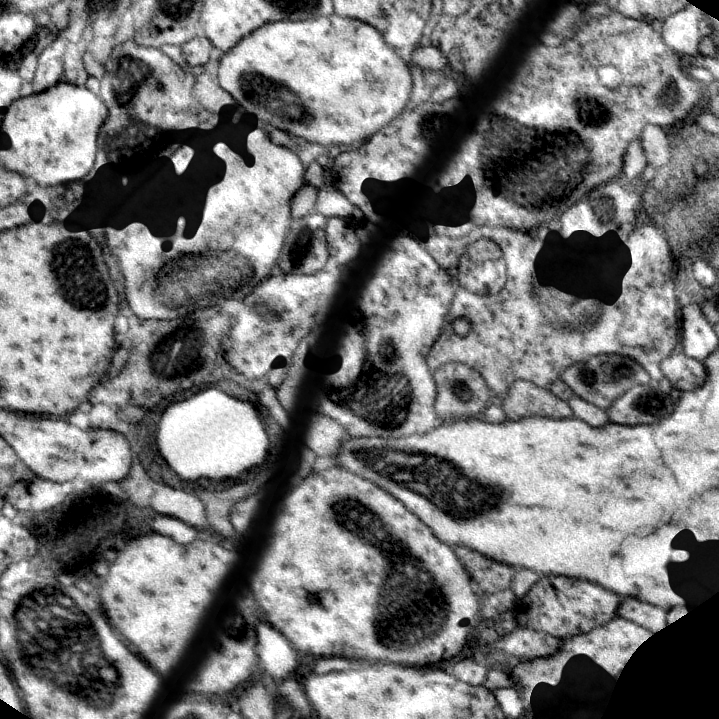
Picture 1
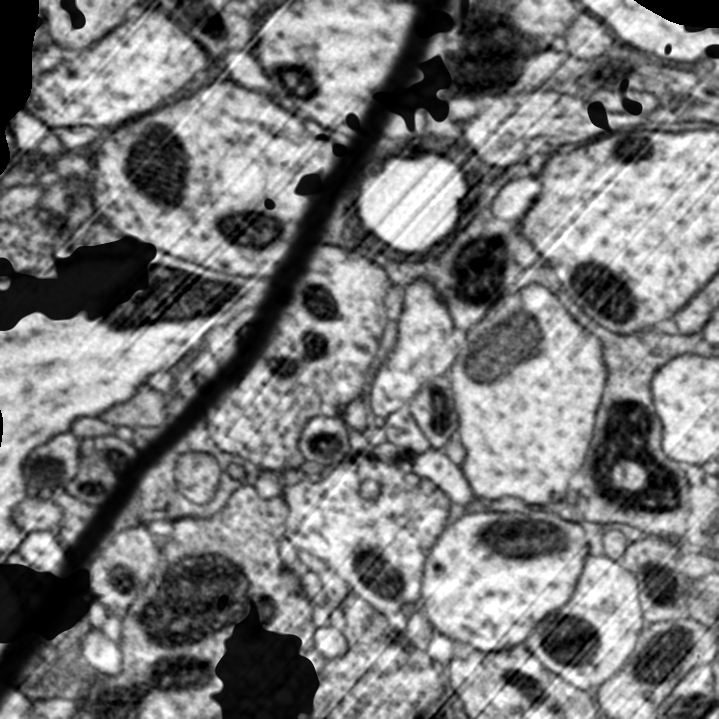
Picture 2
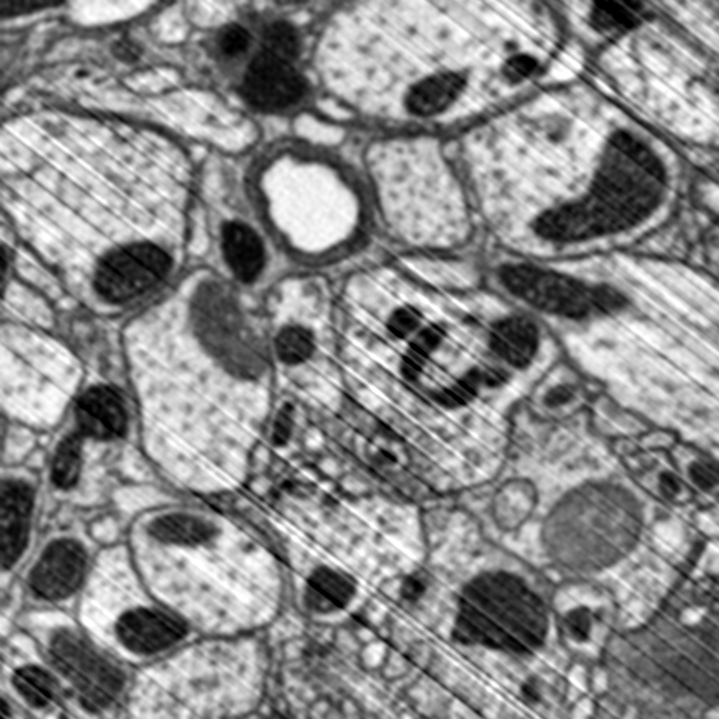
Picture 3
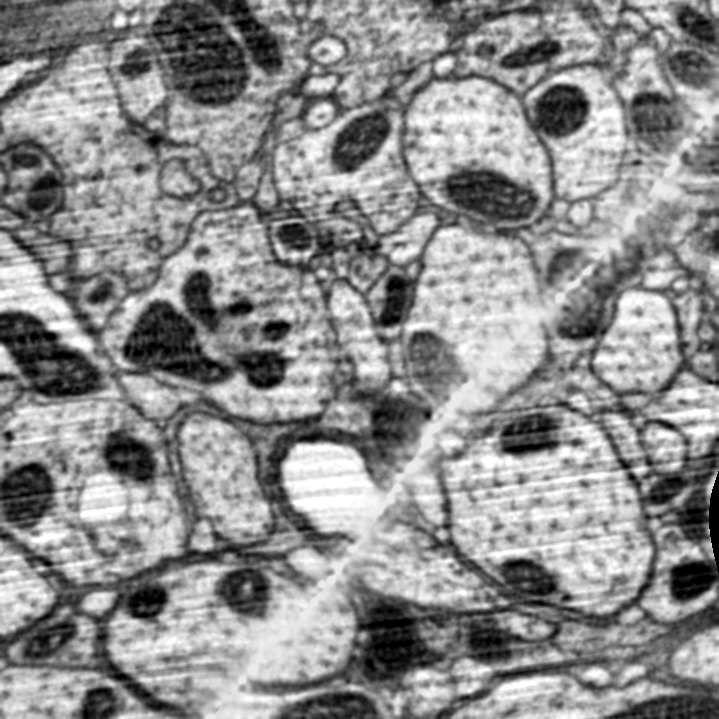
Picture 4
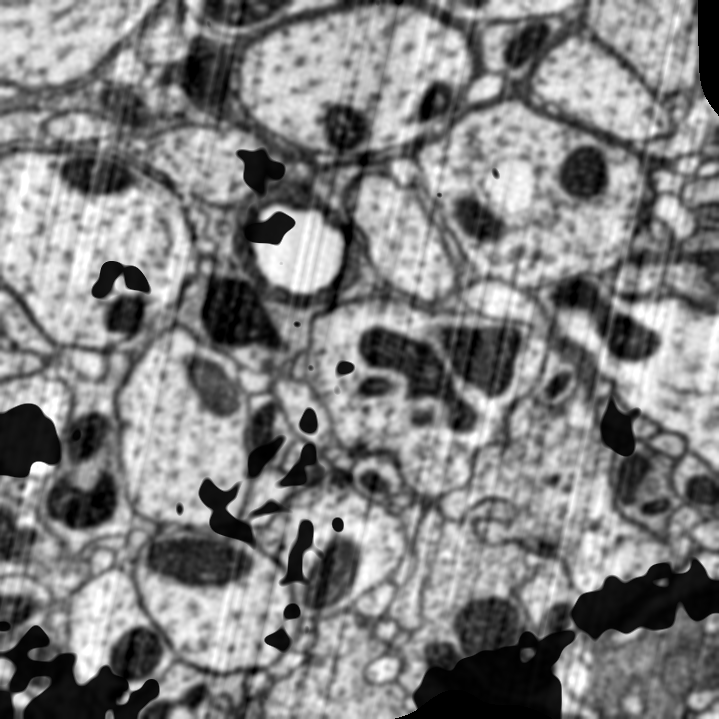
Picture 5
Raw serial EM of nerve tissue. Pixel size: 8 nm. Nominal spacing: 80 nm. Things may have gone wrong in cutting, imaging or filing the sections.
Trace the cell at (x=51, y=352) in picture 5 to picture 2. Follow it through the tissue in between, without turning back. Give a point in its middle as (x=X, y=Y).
(x=691, y=319)

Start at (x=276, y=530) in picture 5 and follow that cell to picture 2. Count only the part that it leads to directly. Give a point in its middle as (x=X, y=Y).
(x=378, y=548)

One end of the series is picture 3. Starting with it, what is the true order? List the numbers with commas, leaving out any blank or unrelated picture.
3, 1, 2, 4, 5

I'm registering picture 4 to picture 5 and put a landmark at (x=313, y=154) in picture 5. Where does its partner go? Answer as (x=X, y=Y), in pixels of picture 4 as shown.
(x=288, y=569)

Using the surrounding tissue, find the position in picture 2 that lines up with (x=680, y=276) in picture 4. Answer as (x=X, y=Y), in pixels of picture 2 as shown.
(x=713, y=486)

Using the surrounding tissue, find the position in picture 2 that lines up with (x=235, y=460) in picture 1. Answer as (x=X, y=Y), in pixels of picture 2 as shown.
(x=386, y=185)

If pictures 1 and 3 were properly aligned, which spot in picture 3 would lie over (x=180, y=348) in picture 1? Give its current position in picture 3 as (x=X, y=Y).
(x=253, y=269)

